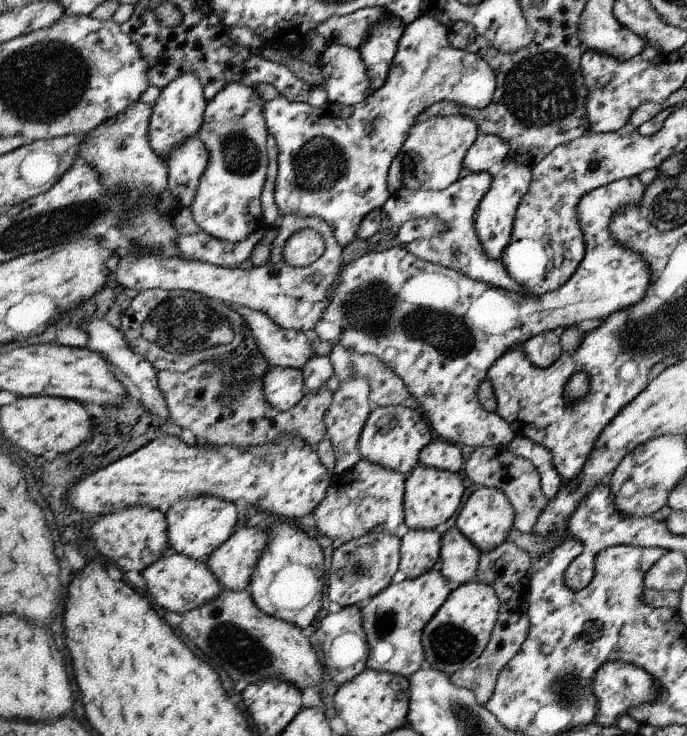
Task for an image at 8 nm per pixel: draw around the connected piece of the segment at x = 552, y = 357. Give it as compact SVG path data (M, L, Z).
M550 331L529 338L521 343L521 349L525 350L527 357L539 367L546 369L559 360L563 349L559 338L560 332Z

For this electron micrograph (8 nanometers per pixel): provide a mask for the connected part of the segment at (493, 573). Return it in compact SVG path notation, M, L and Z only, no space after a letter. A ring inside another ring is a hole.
M504 542L504 544L497 546L494 550L489 553L481 553L479 565L477 568L477 580L481 583L487 584L494 588L495 593L499 597L500 612L498 622L495 626L495 632L491 634L490 641L487 642L487 648L483 650L482 656L476 661L472 661L470 665L465 666L458 672L450 676L451 681L456 686L467 688L476 695L476 700L481 704L485 705L490 697L493 695L497 676L500 671L518 654L520 646L526 640L529 629L529 618L528 618L528 605L530 604L530 588L531 588L531 566L534 560L530 558L530 555L519 548L515 543Z

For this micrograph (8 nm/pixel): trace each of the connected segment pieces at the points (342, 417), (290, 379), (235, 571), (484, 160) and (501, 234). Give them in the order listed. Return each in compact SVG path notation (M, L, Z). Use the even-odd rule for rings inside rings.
M362 377L351 378L350 381L342 381L338 390L333 392L333 399L327 411L324 413L324 422L327 426L327 436L335 452L334 470L336 473L344 473L354 468L362 460L359 453L359 441L367 421L370 420L370 400L368 390L370 383Z
M272 367L261 381L265 399L277 411L287 411L298 405L306 392L300 369Z
M244 527L234 534L212 555L208 564L228 591L241 591L250 585L252 573L267 549L269 530Z
M479 133L478 140L471 146L463 166L473 173L486 172L496 162L504 162L510 154L510 144L498 135Z
M514 161L504 162L504 164L504 168L500 170L494 177L494 181L491 182L491 189L488 190L482 200L482 204L479 205L478 212L474 216L475 229L483 243L487 257L497 261L501 261L505 248L510 244L516 209L533 181L533 168Z

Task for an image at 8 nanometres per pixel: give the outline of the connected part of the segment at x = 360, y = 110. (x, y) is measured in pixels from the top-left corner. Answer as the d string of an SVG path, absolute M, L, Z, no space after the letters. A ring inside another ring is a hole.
M426 15L407 23L385 84L377 88L367 98L367 102L341 105L327 100L316 108L308 103L292 102L282 95L266 101L266 129L271 131L278 147L274 200L280 214L318 217L328 224L340 244L348 246L357 237L363 218L381 209L386 198L391 197L386 188L388 168L393 166L392 160L403 150L412 128L418 122L419 114L442 100L472 108L486 108L491 104L496 89L492 68L482 57L453 47L448 40L447 29L436 18Z

